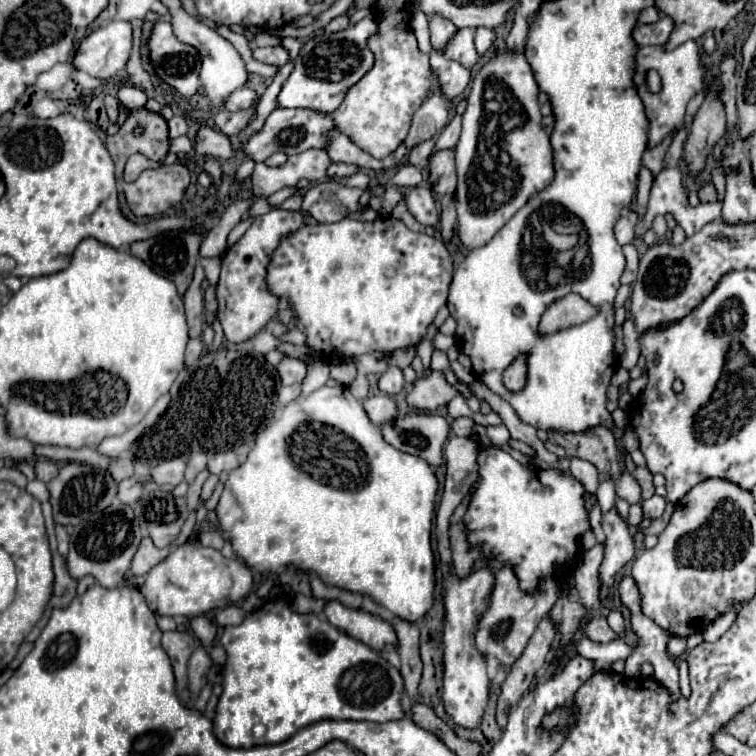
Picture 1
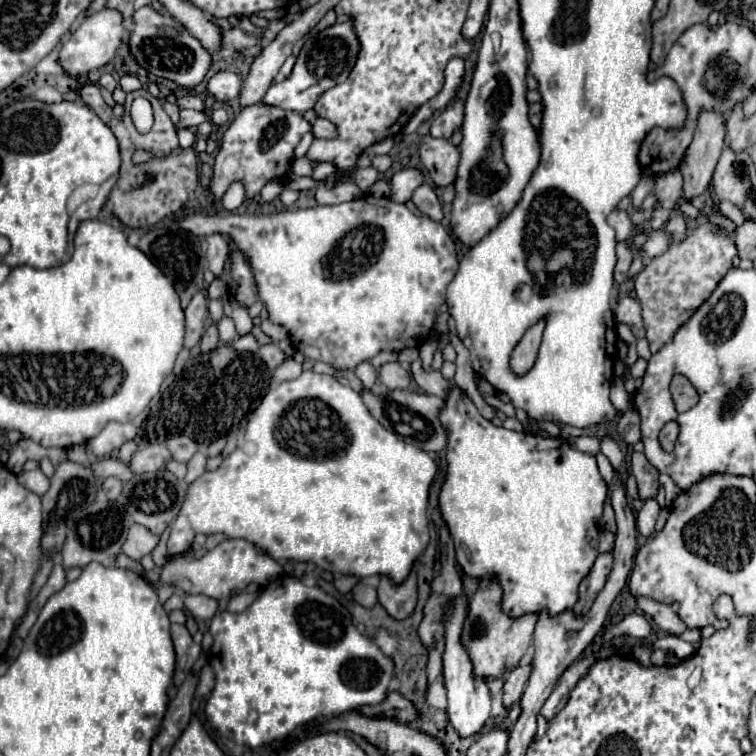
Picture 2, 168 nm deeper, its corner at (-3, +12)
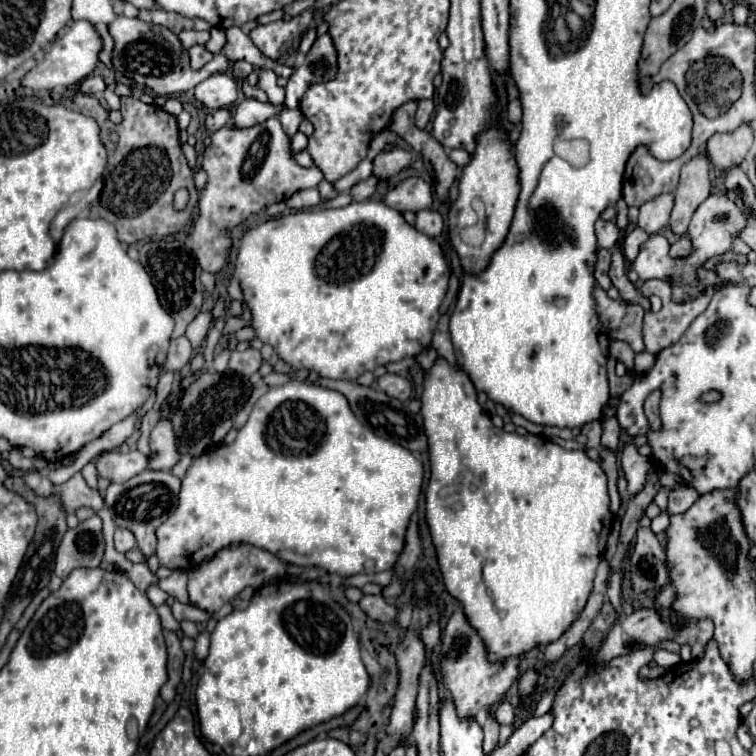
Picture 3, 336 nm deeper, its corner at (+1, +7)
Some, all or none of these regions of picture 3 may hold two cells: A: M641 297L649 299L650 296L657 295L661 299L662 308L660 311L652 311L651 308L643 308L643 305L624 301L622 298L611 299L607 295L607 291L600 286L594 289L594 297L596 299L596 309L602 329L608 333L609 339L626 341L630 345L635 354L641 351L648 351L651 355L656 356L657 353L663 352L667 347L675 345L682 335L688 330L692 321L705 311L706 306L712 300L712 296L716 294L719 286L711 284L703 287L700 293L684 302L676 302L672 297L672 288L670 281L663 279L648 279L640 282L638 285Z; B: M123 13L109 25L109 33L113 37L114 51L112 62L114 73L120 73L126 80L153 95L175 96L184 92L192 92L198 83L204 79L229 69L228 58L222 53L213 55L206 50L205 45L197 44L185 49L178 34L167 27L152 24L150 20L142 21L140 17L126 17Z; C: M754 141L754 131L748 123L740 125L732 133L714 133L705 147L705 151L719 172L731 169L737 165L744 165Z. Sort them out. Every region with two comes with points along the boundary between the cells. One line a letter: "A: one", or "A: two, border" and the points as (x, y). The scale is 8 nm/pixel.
A: two, border (646, 309), (642, 317), (641, 328), (642, 342), (645, 350)
B: two, border (188, 50), (189, 64), (193, 68), (199, 68), (212, 59)
C: one

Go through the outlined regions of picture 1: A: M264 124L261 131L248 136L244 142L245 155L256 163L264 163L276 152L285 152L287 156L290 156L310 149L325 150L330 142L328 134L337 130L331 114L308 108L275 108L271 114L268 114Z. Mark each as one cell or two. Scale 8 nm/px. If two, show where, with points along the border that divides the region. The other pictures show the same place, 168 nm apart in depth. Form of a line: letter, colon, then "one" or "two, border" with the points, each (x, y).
A: one

